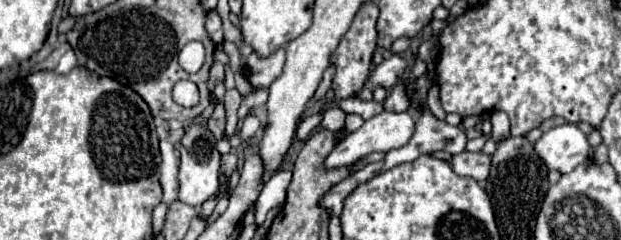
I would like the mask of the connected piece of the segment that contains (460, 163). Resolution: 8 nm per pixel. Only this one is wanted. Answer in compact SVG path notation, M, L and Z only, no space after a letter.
M463 151L459 155L453 155L451 167L457 175L467 175L477 181L485 181L489 177L491 169L491 157L485 153L469 153Z

